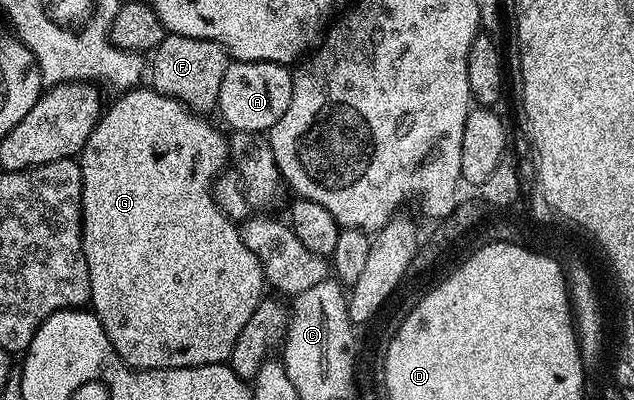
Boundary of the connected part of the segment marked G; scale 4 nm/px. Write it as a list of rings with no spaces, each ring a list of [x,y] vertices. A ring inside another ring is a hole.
[[[136,85],[130,91],[124,91],[100,115],[97,125],[93,129],[93,133],[89,133],[89,141],[85,141],[83,150],[78,156],[77,162],[81,169],[81,177],[83,178],[83,188],[81,189],[81,205],[83,206],[83,252],[85,253],[85,261],[89,265],[89,285],[91,286],[91,297],[89,300],[90,310],[94,311],[95,316],[101,321],[101,325],[105,329],[105,333],[109,337],[109,341],[113,345],[113,349],[121,357],[121,361],[129,367],[134,367],[137,371],[160,371],[161,369],[169,369],[170,367],[204,367],[205,365],[213,365],[214,363],[226,364],[230,360],[233,353],[233,345],[240,335],[241,329],[245,329],[249,317],[253,317],[253,309],[257,309],[257,305],[265,298],[265,280],[263,270],[261,269],[261,261],[257,261],[257,257],[253,257],[253,253],[249,253],[249,249],[245,249],[245,241],[241,241],[238,226],[232,219],[223,212],[215,203],[215,192],[213,190],[213,181],[223,174],[229,163],[227,153],[228,136],[222,135],[213,124],[210,118],[204,117],[202,114],[196,113],[188,109],[188,107],[180,100],[173,96],[163,95],[161,92],[152,89],[150,86]]]

